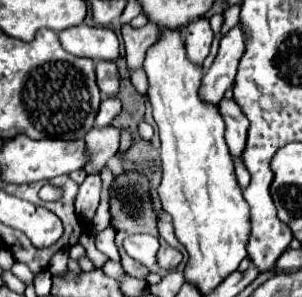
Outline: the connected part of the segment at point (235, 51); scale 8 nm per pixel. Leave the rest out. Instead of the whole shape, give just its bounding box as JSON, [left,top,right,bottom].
[199,24,245,106]

